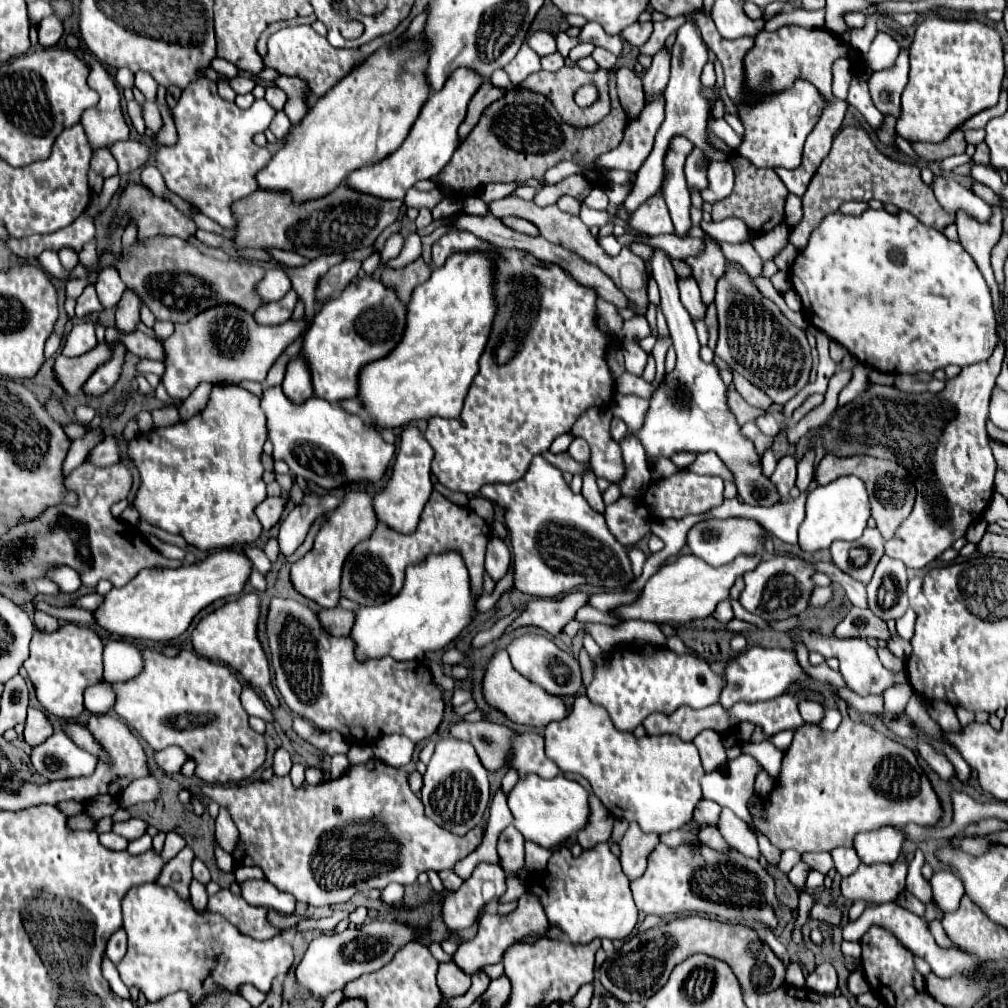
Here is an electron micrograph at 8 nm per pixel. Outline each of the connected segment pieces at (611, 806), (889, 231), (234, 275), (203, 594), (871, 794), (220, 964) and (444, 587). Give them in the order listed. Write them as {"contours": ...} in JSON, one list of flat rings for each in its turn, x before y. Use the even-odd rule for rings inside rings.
{"contours":[[[579,694,573,700,567,718,555,720,545,728,545,754,559,766,561,772,571,772,587,778,597,798,615,818,625,818,629,822,635,820,639,822,643,832,663,834,683,828,687,822,691,822,693,810,701,800,699,780,705,770,693,742,683,742,675,734,635,738,631,732,619,732,613,726,609,714,601,706,591,704,585,694]],[[865,210,859,216,845,216,841,212,829,214,811,234,807,248,797,254,797,258,789,270,789,278,793,282,795,292,803,300,803,314,807,316,807,320,815,328,819,328,821,332,831,336,831,340,843,344,851,352,851,356,855,356,861,364,875,368,879,372,885,372,885,374,903,374,903,372,907,372,907,374,917,374,917,372,933,374,935,370,943,370,949,364,969,366,975,362,983,362,993,354,995,346,1001,340,999,330,997,330,997,316,993,310,989,286,985,284,985,278,983,278,981,270,975,266,973,258,963,250,963,246,959,242,949,240,943,232,939,232,931,226,925,226,913,214,903,212,903,210,899,214,889,214,885,210]],[[153,238,145,246,133,244,129,254,117,262,121,280,129,290,139,294,141,302,155,314,157,320,187,322,203,310,219,302,233,302,247,312,255,312,263,302,255,294,255,284,263,278,261,266,221,262,201,254,193,244,179,238]],[[217,550,205,560,179,568,147,568,141,570,127,586,113,588,99,610,97,624,109,632,141,638,141,640,171,640,181,636,191,620,211,602,241,594,249,580,253,562,237,550]],[[849,716,843,718,835,732,827,732,811,724,797,728,791,746,785,750,781,774,777,776,773,790,761,800,763,810,753,816,753,828,765,834,781,852,795,850,799,854,831,852,839,846,851,848,855,834,877,830,885,824,899,828,907,824,931,826,941,818,939,798,925,772,917,764,915,754,907,746,883,736,881,732,851,722]],[[153,882,133,886,123,898,123,928,129,936,129,950,117,964,119,976,129,988,139,986,151,1002,175,990,187,990,197,1004,217,986,237,992,239,984,253,984,269,992,273,978,287,974,293,964,291,944,283,936,257,942,241,934,223,916,207,910,197,912,173,888,161,888]],[[457,550,427,554,419,564,407,566,401,592,379,606,357,606,339,598,339,606,357,614,351,636,357,642,359,660,391,656,395,660,421,660,425,652,445,648,477,614,477,598,471,592,471,580,463,556]]]}

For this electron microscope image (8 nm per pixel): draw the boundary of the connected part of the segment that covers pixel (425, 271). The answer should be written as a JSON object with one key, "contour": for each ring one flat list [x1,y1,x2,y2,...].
{"contour":[[417,258,415,262,407,264,405,268,399,268,399,270,393,270,393,268,385,266,383,272,387,272,387,284,397,290,399,298,409,302,415,286,423,284,429,278,431,268,423,262,423,258]]}

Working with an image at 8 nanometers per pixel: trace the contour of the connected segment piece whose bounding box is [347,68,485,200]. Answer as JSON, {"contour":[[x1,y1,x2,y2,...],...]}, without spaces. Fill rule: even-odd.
{"contour":[[467,68,455,70,445,80,445,84,439,92,429,94,427,102,421,108,417,122,413,124,409,136,401,144,401,148,391,152,391,156,383,158,383,162,377,162,371,166,361,166,359,170,351,172,349,180,347,180,349,186,359,192,373,194,379,198,403,200,405,192,409,188,413,188,415,182,437,176,445,168,445,164,451,160,451,156,457,148,457,128,467,114,469,100,473,98,473,94,479,90,479,86,483,82,485,82,485,78,481,74,475,74,475,70,467,70]]}

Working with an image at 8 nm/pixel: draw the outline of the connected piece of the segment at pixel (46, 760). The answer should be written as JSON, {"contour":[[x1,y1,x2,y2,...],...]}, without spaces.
{"contour":[[55,732,33,748,31,764,47,780,61,780,93,774,97,756,77,748,65,732]]}

